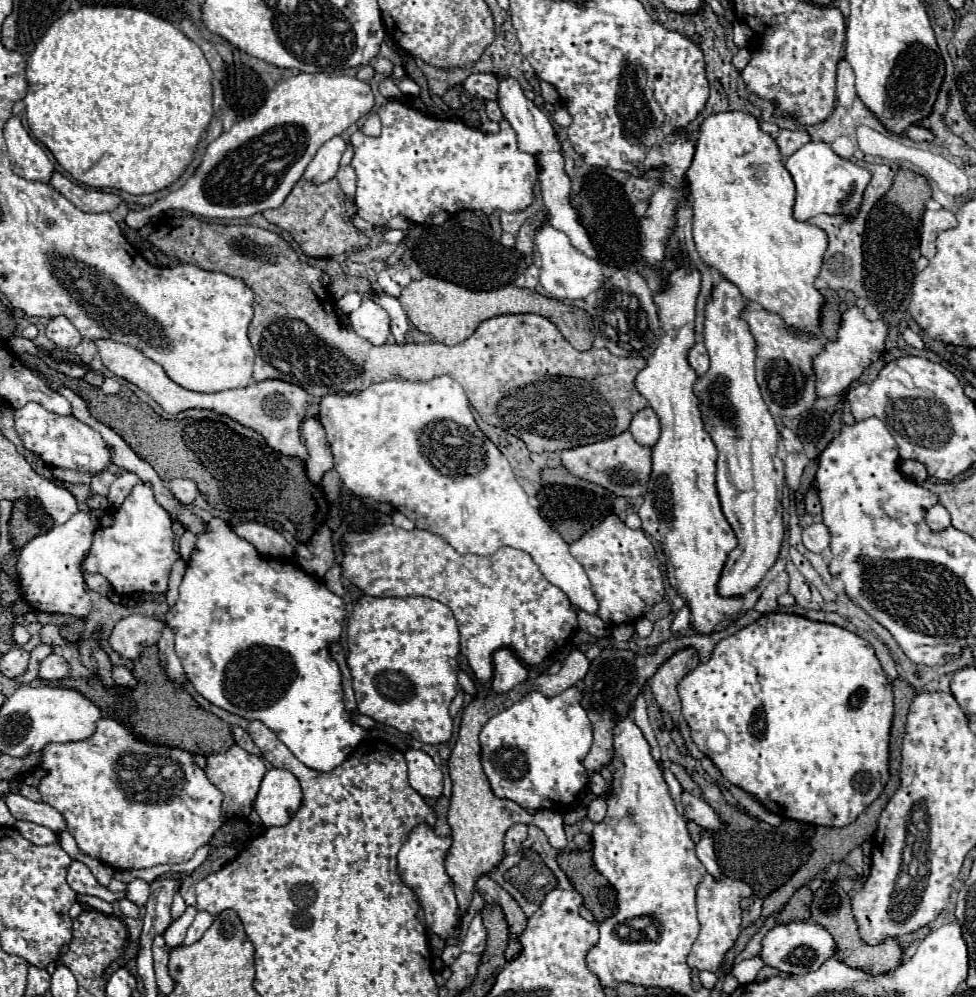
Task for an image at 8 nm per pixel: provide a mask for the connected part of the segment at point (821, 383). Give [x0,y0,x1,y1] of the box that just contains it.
[813,307,889,397]

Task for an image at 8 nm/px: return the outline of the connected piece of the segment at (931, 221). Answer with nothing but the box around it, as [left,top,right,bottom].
[919,201,957,259]

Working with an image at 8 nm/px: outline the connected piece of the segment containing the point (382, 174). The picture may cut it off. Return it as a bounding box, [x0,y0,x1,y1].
[351,101,539,225]

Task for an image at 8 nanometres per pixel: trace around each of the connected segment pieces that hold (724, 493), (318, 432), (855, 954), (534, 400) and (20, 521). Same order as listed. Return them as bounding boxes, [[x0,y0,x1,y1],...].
[[695,277,785,597],[301,417,333,485],[811,879,903,975],[149,217,649,453],[11,497,53,549]]

